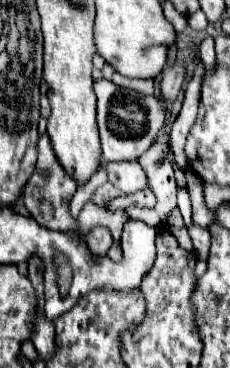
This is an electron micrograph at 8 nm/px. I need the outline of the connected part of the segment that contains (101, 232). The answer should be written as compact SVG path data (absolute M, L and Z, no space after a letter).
M94 228L86 238L84 238L84 242L88 244L88 248L92 250L92 252L98 252L98 256L102 254L108 254L108 250L112 248L112 244L114 244L114 240L112 240L112 234L106 230L106 228Z

